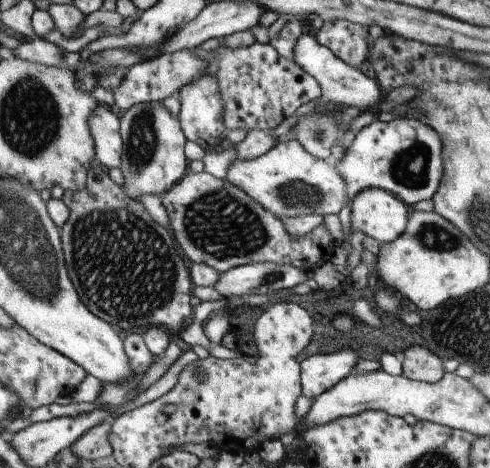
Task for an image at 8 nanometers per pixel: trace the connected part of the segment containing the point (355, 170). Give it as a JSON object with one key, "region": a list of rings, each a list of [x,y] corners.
{"region":[[[396,118],[388,123],[374,121],[358,131],[354,135],[354,140],[345,146],[342,159],[334,162],[334,165],[336,171],[342,175],[342,179],[346,183],[346,191],[350,197],[367,188],[379,188],[393,194],[405,205],[415,205],[418,201],[432,198],[440,183],[442,173],[444,173],[444,165],[440,161],[440,137],[438,137],[438,133],[414,118]]]}

